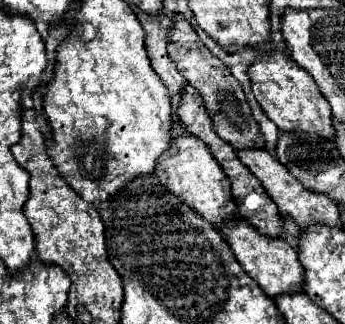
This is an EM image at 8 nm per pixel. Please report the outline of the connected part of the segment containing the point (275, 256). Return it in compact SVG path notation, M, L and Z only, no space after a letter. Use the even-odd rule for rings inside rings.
M241 216L237 220L219 224L217 230L221 232L223 240L227 240L227 244L235 252L235 256L237 256L239 264L245 268L245 272L253 276L253 280L261 286L261 290L269 298L277 298L279 294L301 292L301 288L303 288L303 266L301 266L301 262L297 258L297 252L283 238L259 236L257 230L247 220L243 220ZM251 234L259 236L259 238L255 240L255 238L251 238ZM251 242L257 244L257 246L251 246Z

